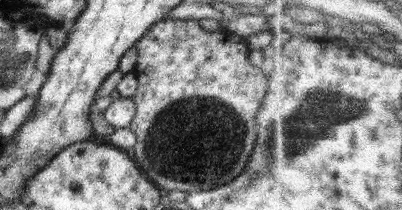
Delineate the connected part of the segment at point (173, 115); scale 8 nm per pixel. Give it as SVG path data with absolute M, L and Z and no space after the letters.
M164 18L155 23L135 44L134 47L139 60L132 73L134 73L138 79L138 87L137 93L135 93L131 99L135 102L136 114L133 116L128 128L133 131L137 137L136 144L130 151L137 165L144 171L150 181L158 186L165 194L171 190L186 192L195 190L207 191L215 189L215 187L219 187L219 185L225 185L225 183L229 183L229 181L233 181L239 173L243 173L243 169L245 169L245 165L247 165L247 161L249 161L249 157L251 157L251 151L253 151L253 147L255 147L255 137L257 137L256 117L268 90L267 66L257 67L250 63L249 53L253 41L249 41L243 36L235 35L235 33L231 33L229 29L207 31L207 29L197 23L197 20Z

